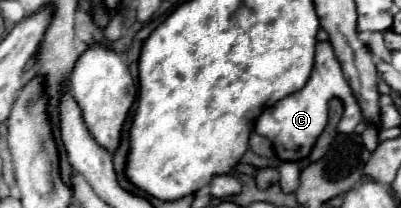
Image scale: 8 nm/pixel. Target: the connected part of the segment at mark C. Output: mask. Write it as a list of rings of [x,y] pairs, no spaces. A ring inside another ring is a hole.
[[[324,41],[324,43],[316,45],[316,59],[314,59],[314,69],[308,79],[308,85],[302,91],[278,101],[274,107],[264,109],[256,121],[254,131],[272,141],[274,151],[282,161],[300,163],[310,155],[314,141],[320,137],[320,133],[324,131],[324,127],[328,123],[328,101],[332,97],[340,97],[344,101],[344,117],[338,123],[338,131],[352,133],[354,127],[362,121],[362,113],[360,113],[360,107],[358,107],[344,75],[342,75],[340,63],[334,57],[332,45],[328,41]]]

